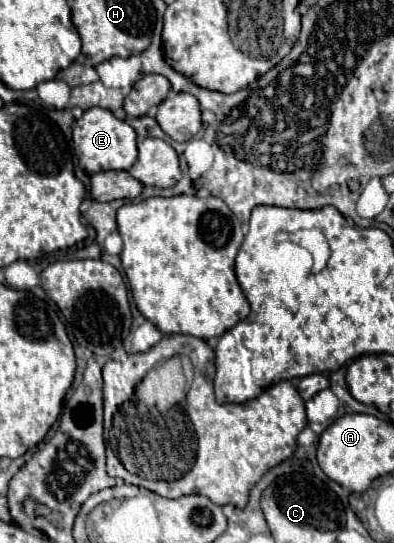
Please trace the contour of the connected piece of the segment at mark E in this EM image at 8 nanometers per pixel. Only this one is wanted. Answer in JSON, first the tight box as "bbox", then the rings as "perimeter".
{"bbox":[72,108,138,174],"perimeter":[[[104,108],[86,110],[84,116],[74,122],[72,140],[74,140],[76,154],[80,154],[78,162],[88,174],[96,174],[100,170],[130,170],[138,158],[134,128],[128,122],[118,120],[110,110],[104,110]]]}

